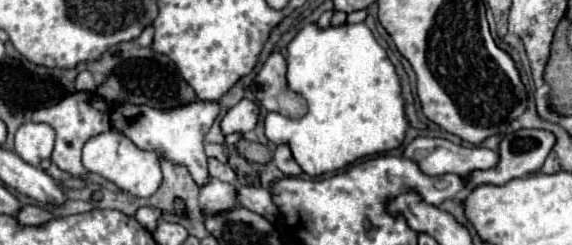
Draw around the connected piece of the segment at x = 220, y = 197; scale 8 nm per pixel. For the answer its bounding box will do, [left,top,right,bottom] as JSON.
[200,179,240,217]

